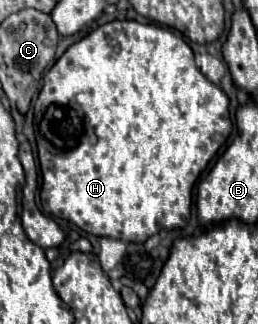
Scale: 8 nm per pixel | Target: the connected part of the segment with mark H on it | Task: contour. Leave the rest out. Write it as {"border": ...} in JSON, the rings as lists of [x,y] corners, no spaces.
{"border":[[[114,20],[94,28],[82,40],[72,44],[56,60],[56,64],[44,74],[44,84],[34,104],[34,132],[36,132],[38,160],[40,160],[40,172],[42,172],[40,202],[44,210],[52,216],[58,216],[76,224],[78,228],[94,236],[108,236],[108,238],[116,238],[124,242],[144,242],[146,238],[150,238],[162,228],[172,230],[172,228],[182,228],[186,224],[190,216],[194,182],[198,180],[206,164],[214,158],[218,148],[230,136],[232,122],[230,122],[226,94],[198,70],[198,66],[194,64],[194,54],[180,34],[153,23]]]}

